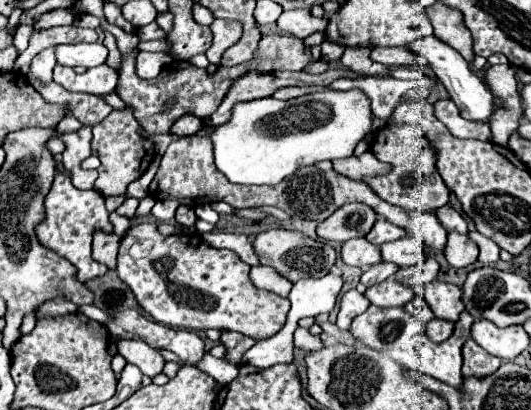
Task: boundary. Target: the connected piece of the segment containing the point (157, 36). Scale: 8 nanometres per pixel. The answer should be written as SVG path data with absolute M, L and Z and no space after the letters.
M151 22L151 24L147 24L147 26L141 26L137 34L139 34L139 38L141 38L143 42L149 42L149 40L163 40L163 38L165 38L165 32L163 32L155 22Z

